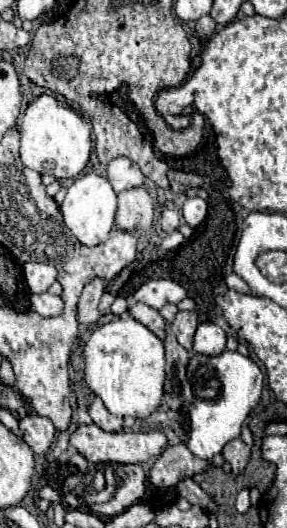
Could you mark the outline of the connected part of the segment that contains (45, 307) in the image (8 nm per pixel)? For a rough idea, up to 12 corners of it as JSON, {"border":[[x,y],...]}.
{"border":[[50,293],[30,295],[32,311],[54,317],[64,307],[62,299]]}

